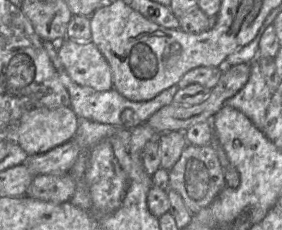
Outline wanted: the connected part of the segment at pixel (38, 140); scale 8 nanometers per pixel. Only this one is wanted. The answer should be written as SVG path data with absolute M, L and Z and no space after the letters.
M70 107L32 109L21 118L18 145L28 156L48 152L74 138L78 121Z

